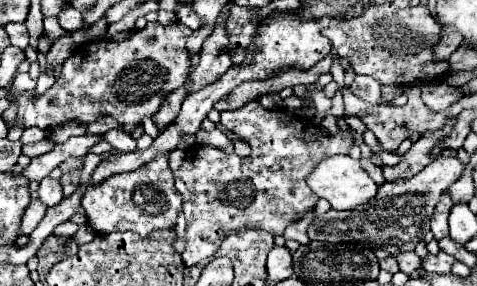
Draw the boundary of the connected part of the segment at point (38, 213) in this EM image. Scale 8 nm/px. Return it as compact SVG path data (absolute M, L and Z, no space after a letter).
M31 201L23 213L23 219L21 219L21 233L29 235L37 227L37 223L43 219L45 211L47 209L41 205L41 201Z

